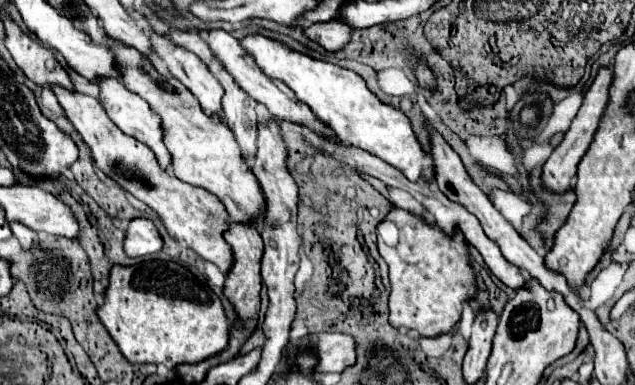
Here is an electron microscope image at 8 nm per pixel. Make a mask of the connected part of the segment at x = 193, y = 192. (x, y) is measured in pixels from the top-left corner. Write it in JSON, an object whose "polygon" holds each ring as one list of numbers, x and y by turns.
{"polygon":[[51,85,59,105,63,107,67,119,73,123,73,127,79,131,83,141,91,149,93,165,105,173,109,179,119,183,125,191,147,203,163,221,167,231,177,239,185,241,199,257,205,261,215,263,221,273,229,273,233,265,233,249,223,239,223,233,229,229,229,217,225,211,225,205,205,189,187,185,179,181,175,175,169,175,159,167,155,161,155,153,147,149,141,141,137,141,131,135,125,135,109,117,99,99,89,97,85,93,65,89,61,85]]}

